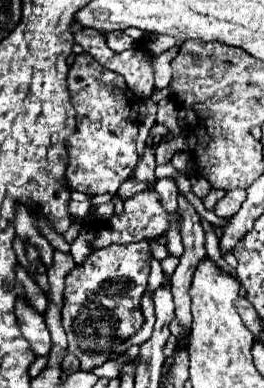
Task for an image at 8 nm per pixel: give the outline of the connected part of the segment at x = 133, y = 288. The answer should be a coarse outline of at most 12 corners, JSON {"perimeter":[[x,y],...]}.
{"perimeter":[[148,241],[68,273],[62,327],[84,371],[142,327]]}

